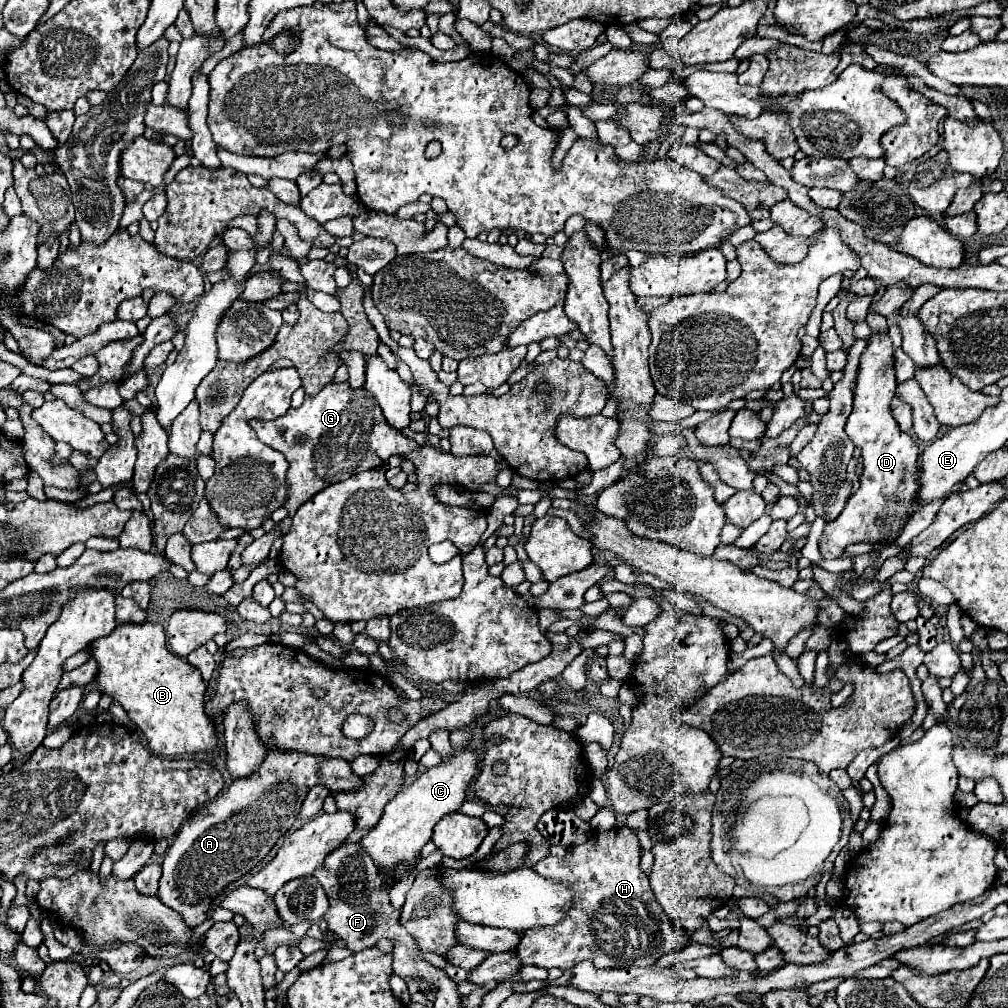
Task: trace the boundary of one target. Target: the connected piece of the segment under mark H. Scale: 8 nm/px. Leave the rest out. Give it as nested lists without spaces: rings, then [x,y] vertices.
[[[613,827],[605,833],[593,833],[585,843],[567,849],[565,857],[553,857],[547,855],[543,861],[539,861],[533,869],[555,881],[569,883],[573,887],[573,907],[569,909],[567,917],[553,925],[553,927],[541,927],[525,931],[517,955],[521,957],[523,965],[537,965],[537,967],[559,967],[559,969],[571,969],[581,961],[593,961],[599,969],[621,969],[627,965],[635,967],[647,967],[653,965],[661,955],[677,953],[689,945],[687,935],[681,929],[675,929],[671,925],[671,917],[659,909],[659,903],[655,901],[655,895],[651,893],[651,885],[647,875],[639,867],[641,863],[641,847],[637,841],[637,833],[629,831],[627,827]]]

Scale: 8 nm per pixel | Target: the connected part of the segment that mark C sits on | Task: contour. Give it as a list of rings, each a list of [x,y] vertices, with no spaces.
[[[459,749],[457,755],[451,755],[437,767],[427,769],[411,785],[403,787],[403,791],[395,799],[387,803],[381,821],[373,827],[369,835],[359,841],[365,851],[375,859],[375,865],[383,875],[389,875],[393,867],[401,861],[413,861],[421,847],[431,839],[433,827],[441,821],[441,817],[445,813],[459,811],[467,797],[471,781],[475,781],[479,773],[479,761],[481,753],[477,749]]]

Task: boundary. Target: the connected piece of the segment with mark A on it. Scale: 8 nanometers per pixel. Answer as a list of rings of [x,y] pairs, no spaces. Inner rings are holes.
[[[269,749],[265,755],[265,761],[251,777],[235,779],[225,793],[221,793],[211,803],[199,807],[195,813],[187,817],[187,821],[175,835],[173,845],[165,853],[163,877],[159,881],[157,897],[167,907],[181,913],[187,925],[193,925],[193,927],[201,925],[207,919],[207,913],[211,911],[211,903],[217,901],[223,889],[229,887],[233,881],[251,873],[269,855],[275,843],[293,827],[295,819],[299,817],[305,795],[313,785],[325,785],[333,793],[339,793],[339,791],[355,791],[363,783],[361,783],[361,777],[353,775],[351,765],[343,759],[325,759],[319,755]]]

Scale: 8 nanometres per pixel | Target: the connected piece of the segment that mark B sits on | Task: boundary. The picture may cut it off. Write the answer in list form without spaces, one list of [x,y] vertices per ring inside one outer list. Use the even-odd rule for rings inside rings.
[[[117,625],[109,637],[95,641],[89,651],[99,663],[97,689],[125,707],[129,719],[145,733],[155,755],[177,759],[179,755],[213,753],[217,749],[217,725],[205,713],[207,683],[193,665],[167,649],[161,625]]]

